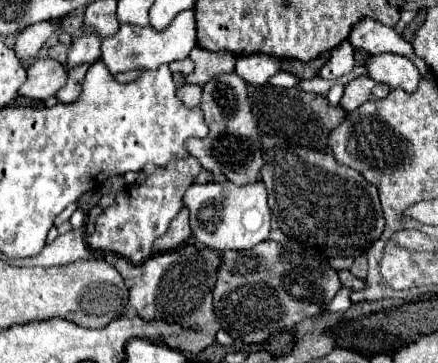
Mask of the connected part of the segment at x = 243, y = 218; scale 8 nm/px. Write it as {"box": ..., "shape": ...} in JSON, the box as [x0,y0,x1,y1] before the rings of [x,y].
{"box":[184,182,270,250],"shape":[[[232,182],[220,184],[192,184],[186,190],[184,204],[190,210],[190,226],[200,244],[212,250],[244,250],[254,248],[270,234],[270,208],[266,202],[264,182],[236,186]]]}

